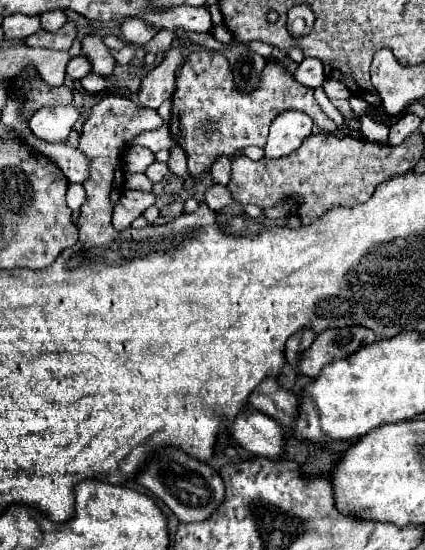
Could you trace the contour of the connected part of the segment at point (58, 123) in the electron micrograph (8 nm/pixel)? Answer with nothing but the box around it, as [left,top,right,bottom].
[29,104,83,144]

